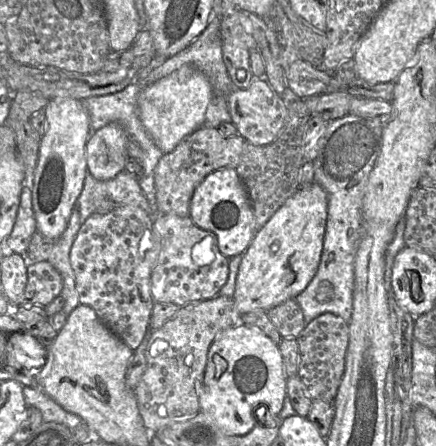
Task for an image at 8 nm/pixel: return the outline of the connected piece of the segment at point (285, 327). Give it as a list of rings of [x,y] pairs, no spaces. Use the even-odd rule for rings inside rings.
[[[295,298],[273,307],[268,315],[282,338],[298,337],[306,326],[302,310]]]

